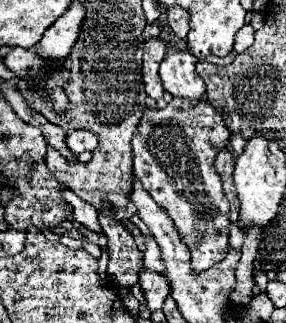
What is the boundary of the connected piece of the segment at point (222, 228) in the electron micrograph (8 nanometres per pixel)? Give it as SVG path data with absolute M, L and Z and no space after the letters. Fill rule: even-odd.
M173 98L163 110L145 110L133 134L135 174L151 198L167 212L177 234L191 252L191 270L205 272L229 252L229 200L223 194L215 158L231 138L223 116L207 102L189 108Z

